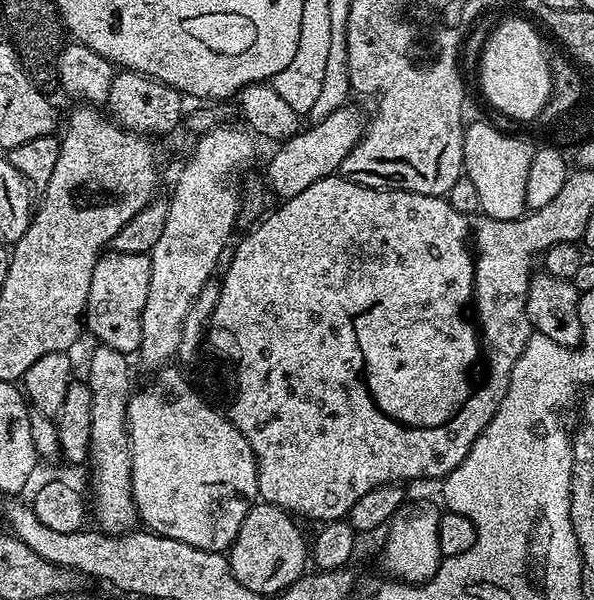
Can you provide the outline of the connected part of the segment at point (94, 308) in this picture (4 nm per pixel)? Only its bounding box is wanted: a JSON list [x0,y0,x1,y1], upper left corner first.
[86,250,152,354]

